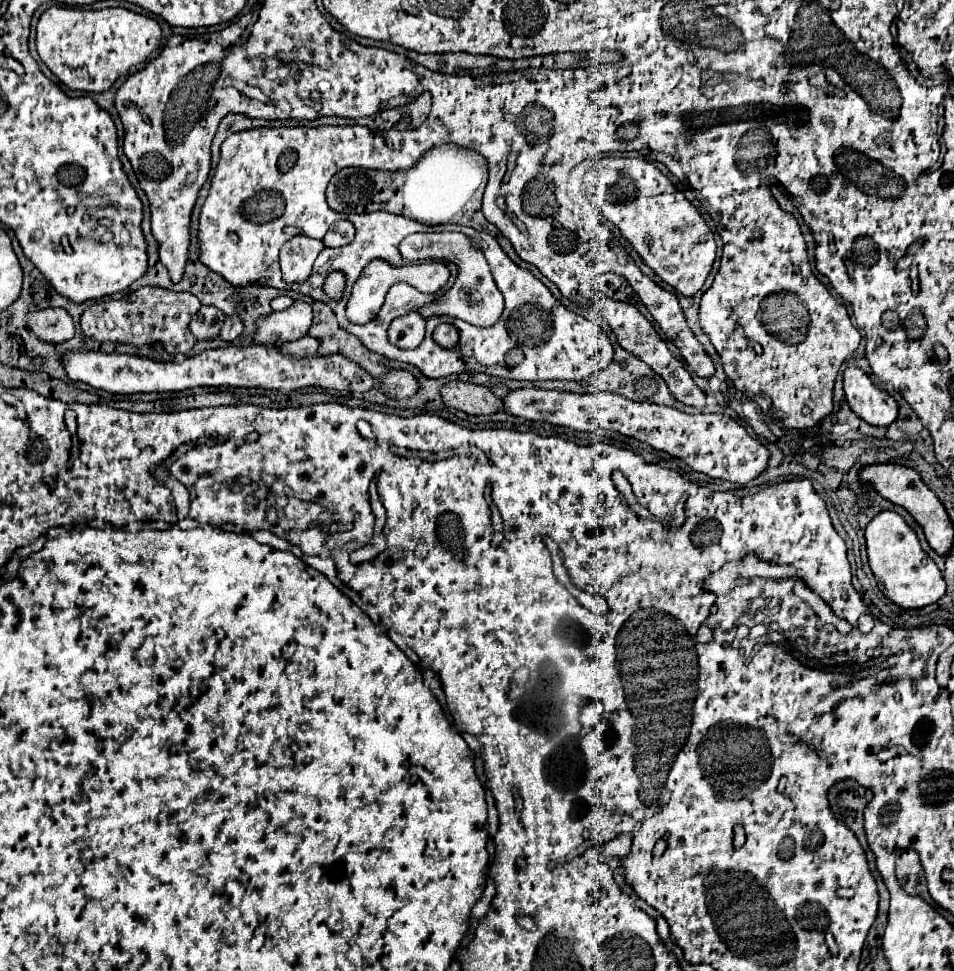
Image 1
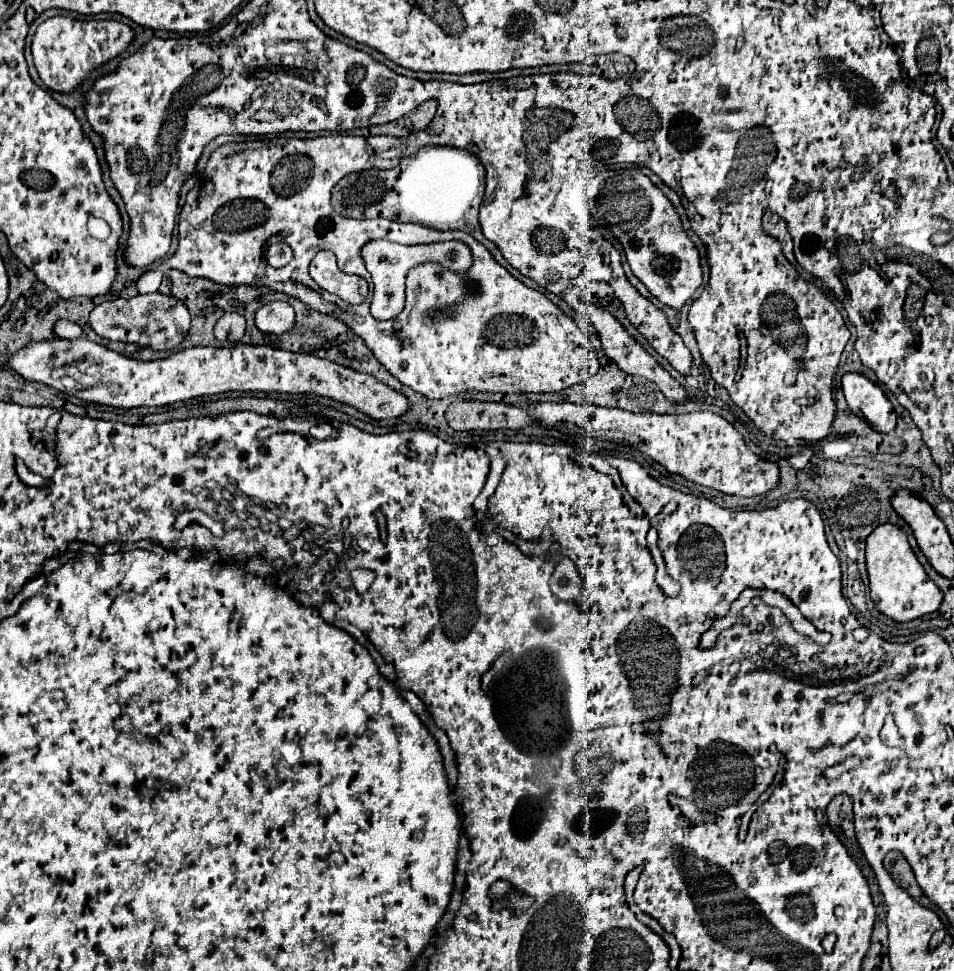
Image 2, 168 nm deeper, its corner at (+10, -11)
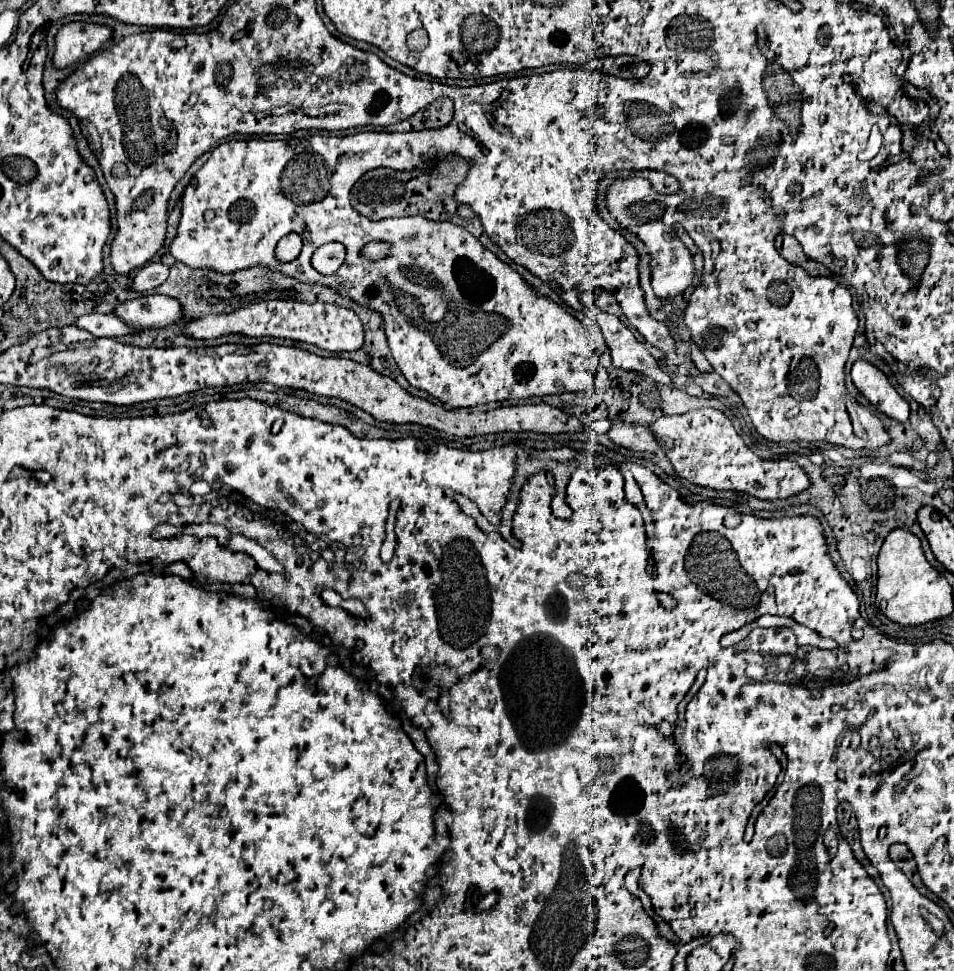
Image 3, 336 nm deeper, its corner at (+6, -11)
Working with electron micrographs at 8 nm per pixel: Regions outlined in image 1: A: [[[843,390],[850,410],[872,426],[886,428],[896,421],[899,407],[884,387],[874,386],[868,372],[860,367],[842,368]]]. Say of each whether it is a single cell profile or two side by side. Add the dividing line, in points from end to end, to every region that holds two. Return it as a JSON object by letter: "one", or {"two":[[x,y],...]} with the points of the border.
{"A":"one"}

